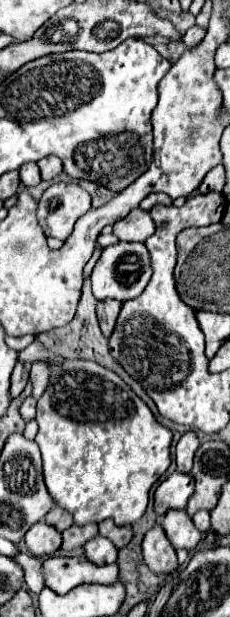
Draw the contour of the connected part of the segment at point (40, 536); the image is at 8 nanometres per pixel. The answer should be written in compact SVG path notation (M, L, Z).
M36 523L26 533L26 547L34 557L54 555L62 545L62 535L46 523Z

